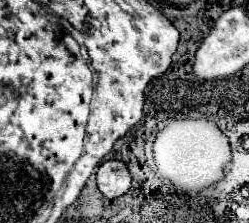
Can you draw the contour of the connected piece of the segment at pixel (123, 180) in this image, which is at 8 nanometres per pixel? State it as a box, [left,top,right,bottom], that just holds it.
[97,161,133,199]

